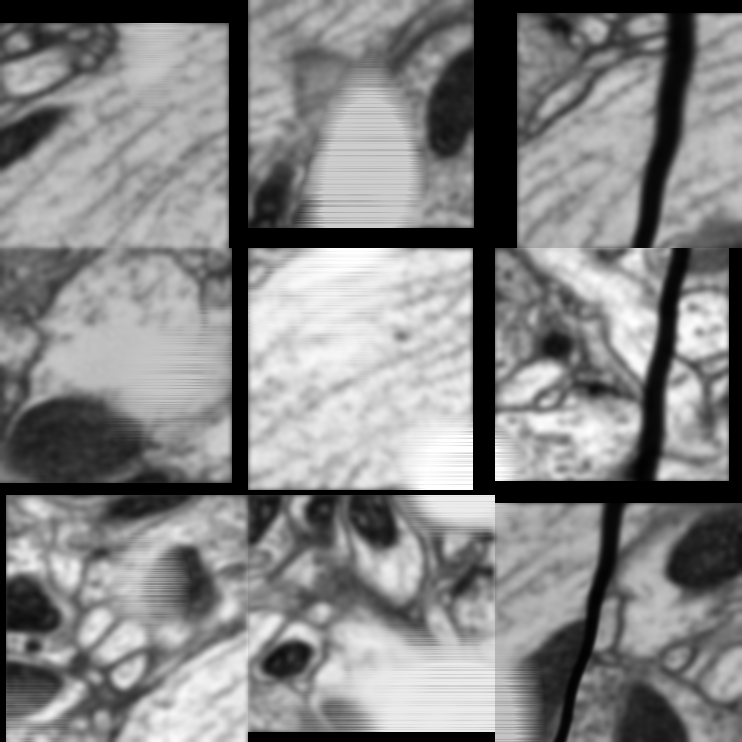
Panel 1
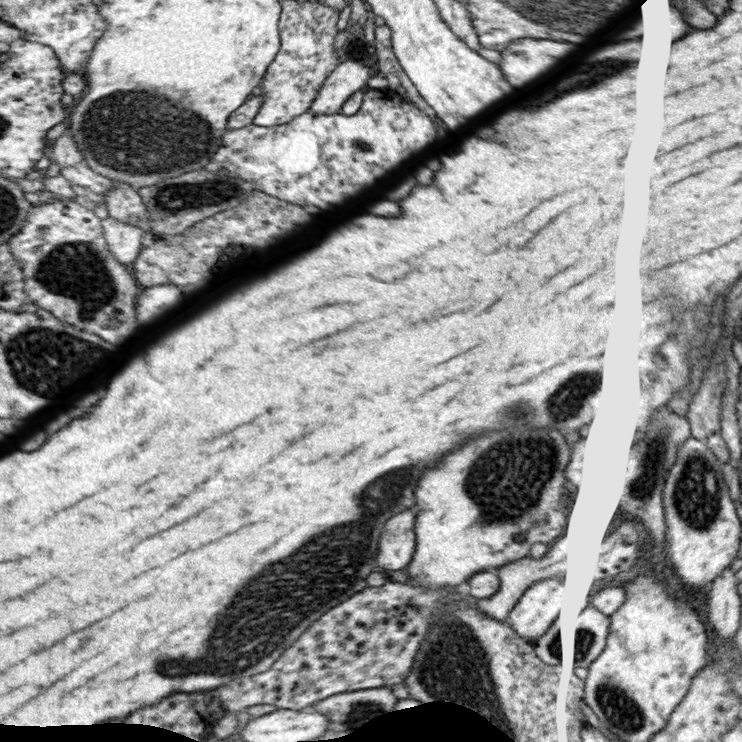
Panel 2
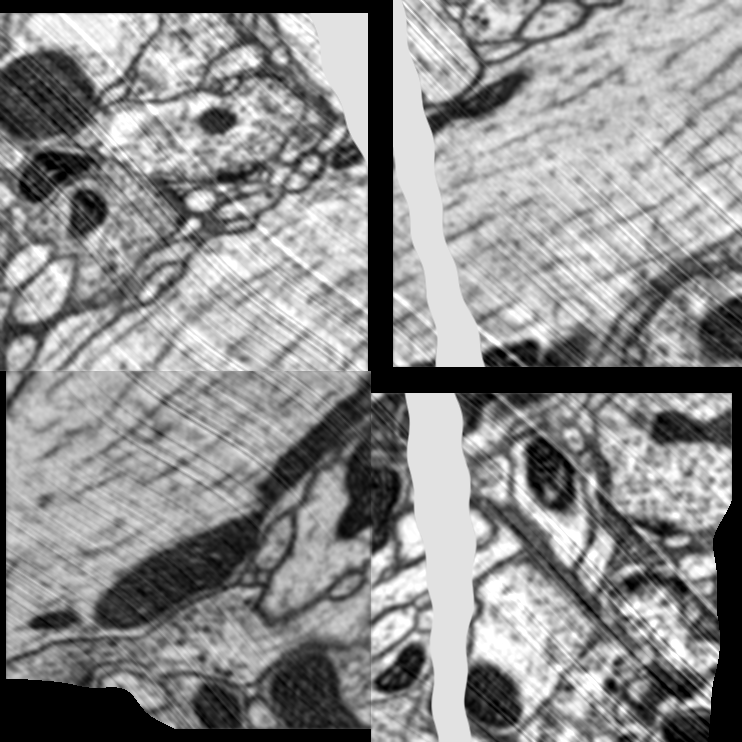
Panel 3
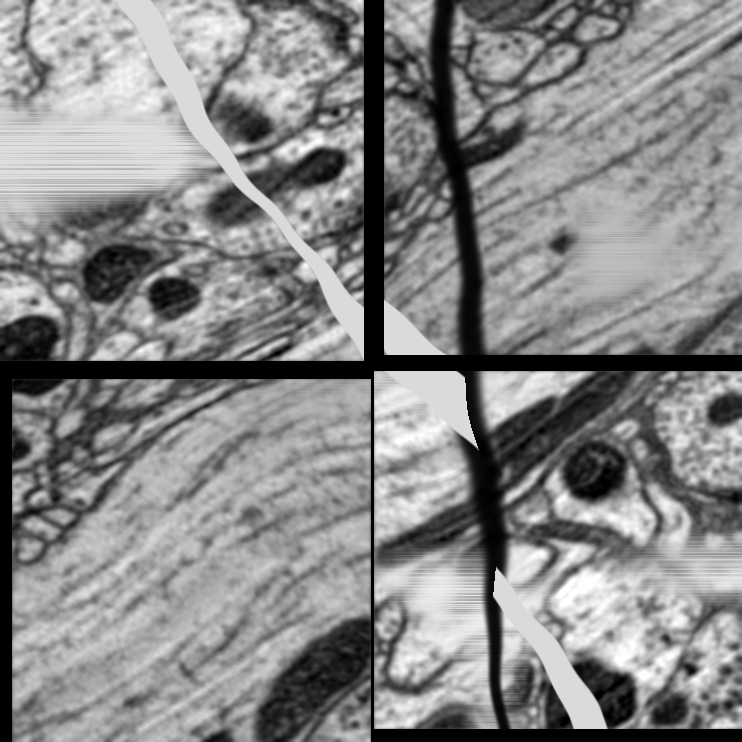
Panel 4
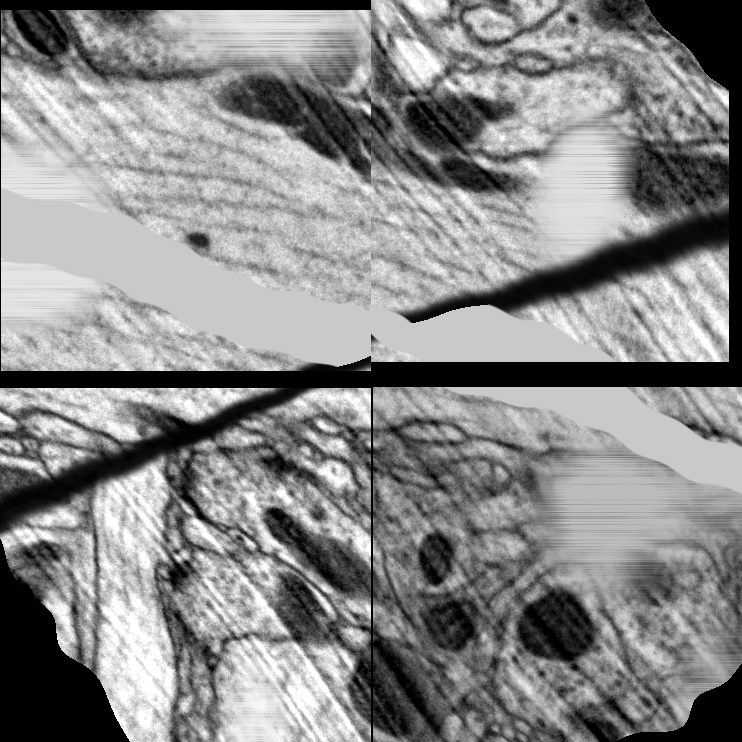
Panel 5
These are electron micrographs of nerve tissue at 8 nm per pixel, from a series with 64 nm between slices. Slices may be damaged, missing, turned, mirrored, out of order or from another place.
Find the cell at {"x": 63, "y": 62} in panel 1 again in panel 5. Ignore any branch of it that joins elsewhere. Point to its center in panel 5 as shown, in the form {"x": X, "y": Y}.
{"x": 44, "y": 425}

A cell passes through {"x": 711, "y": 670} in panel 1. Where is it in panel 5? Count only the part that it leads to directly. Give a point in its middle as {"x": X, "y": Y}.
{"x": 484, "y": 26}

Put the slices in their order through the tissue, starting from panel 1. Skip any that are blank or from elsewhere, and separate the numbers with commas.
1, 2, 3, 4, 5

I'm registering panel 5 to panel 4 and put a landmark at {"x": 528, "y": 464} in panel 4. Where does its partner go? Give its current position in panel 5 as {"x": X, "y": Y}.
{"x": 347, "y": 117}

